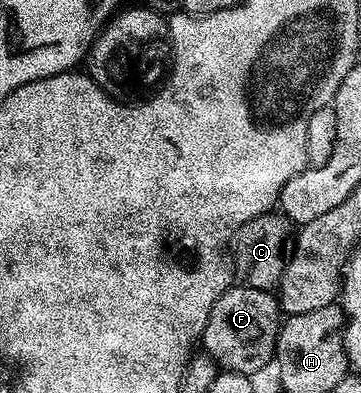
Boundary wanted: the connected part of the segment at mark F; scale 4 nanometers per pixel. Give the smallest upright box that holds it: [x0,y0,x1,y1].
[201,283,281,375]

